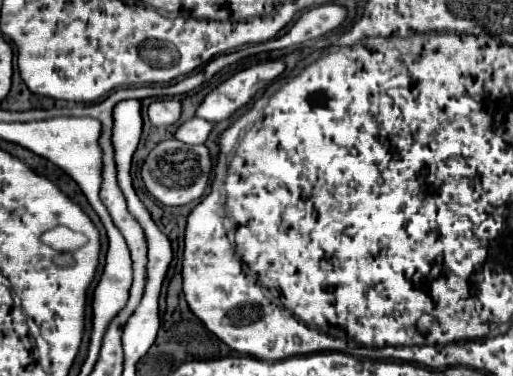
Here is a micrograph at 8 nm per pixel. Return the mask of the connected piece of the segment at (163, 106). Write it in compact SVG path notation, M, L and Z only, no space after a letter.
M156 100L148 106L148 118L154 126L170 126L180 118L180 100Z

